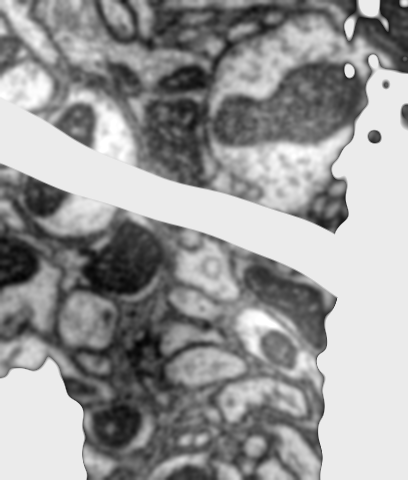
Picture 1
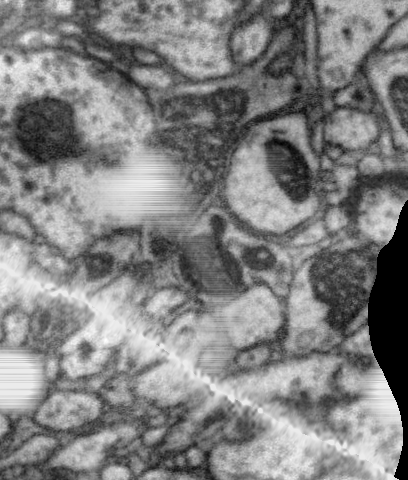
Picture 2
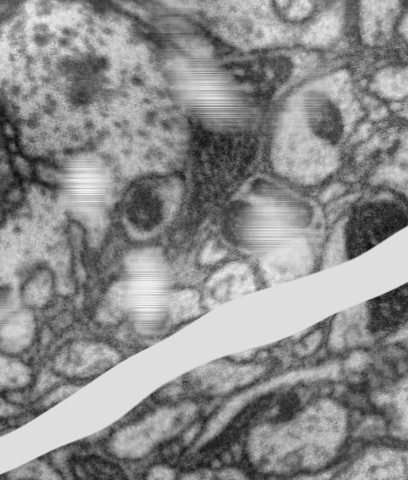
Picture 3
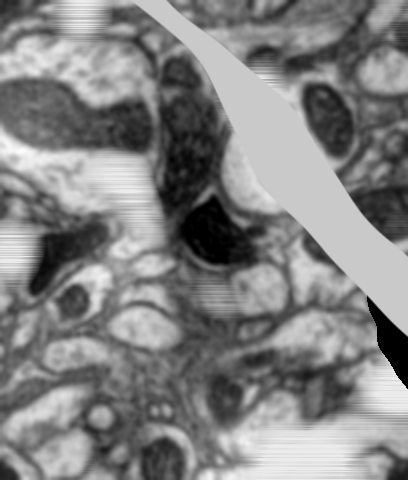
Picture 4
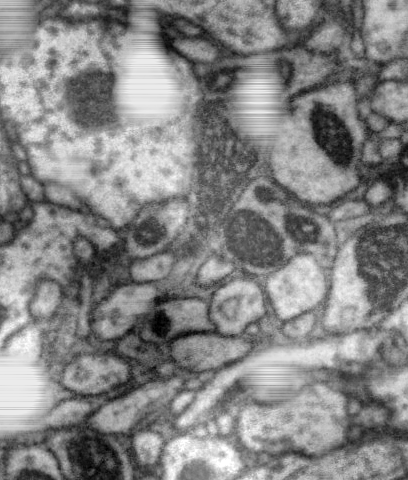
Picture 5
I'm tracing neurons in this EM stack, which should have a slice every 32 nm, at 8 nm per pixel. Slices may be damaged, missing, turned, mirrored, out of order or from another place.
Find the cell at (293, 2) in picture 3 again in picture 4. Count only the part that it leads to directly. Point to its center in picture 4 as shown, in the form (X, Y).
(268, 2)

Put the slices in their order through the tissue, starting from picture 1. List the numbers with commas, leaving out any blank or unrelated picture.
1, 4, 2, 5, 3

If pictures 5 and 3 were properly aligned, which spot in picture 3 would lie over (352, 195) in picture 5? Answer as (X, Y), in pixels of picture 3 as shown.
(343, 174)

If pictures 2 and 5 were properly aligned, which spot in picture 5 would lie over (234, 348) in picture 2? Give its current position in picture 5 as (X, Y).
(279, 321)

